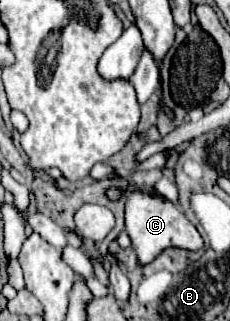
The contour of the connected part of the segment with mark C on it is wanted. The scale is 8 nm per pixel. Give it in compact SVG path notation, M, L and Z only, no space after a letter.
M139 187L127 193L125 201L125 231L129 233L133 245L137 247L139 263L151 263L163 249L181 247L189 251L199 251L203 247L203 239L199 231L189 223L189 219L179 211L175 203L161 195L151 195Z

